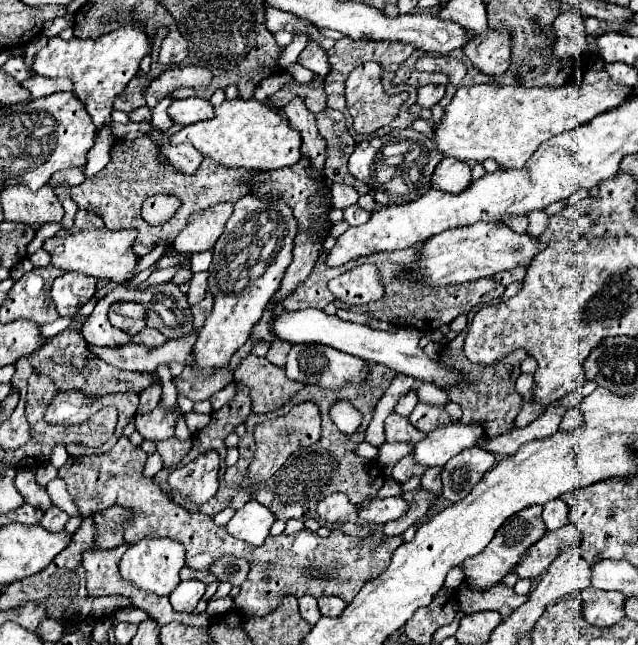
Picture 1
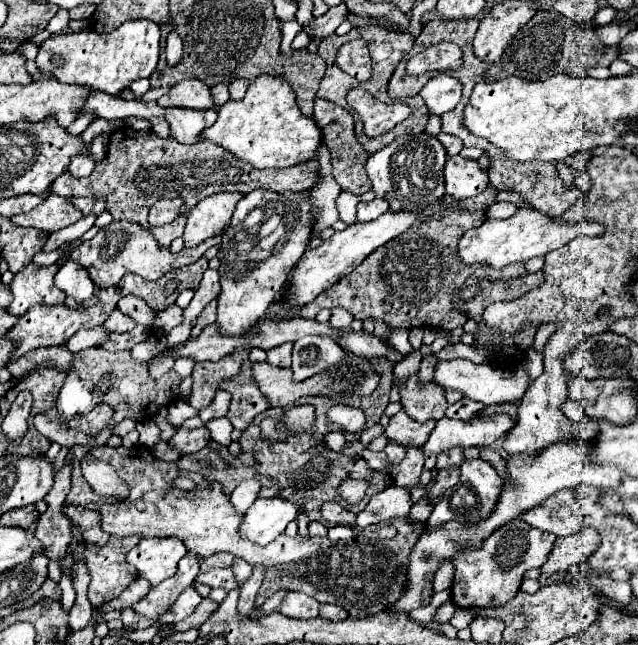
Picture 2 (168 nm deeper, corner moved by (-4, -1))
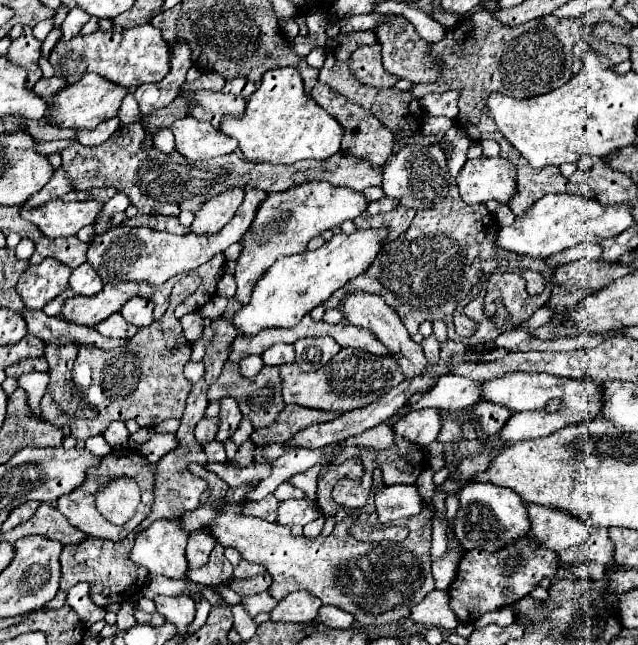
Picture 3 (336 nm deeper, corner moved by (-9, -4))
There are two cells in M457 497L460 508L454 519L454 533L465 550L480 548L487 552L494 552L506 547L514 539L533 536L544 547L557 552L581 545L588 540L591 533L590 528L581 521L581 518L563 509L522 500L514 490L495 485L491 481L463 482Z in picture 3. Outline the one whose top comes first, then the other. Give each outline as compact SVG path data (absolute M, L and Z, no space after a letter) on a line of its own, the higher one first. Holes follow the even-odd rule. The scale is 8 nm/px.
M468 480L463 482L457 497L460 508L454 519L454 533L465 550L480 548L494 552L506 547L514 539L531 536L523 500L509 487L495 485L491 481Z
M523 500L523 505L529 517L530 534L544 547L557 552L588 540L591 530L581 518L563 509L526 500Z

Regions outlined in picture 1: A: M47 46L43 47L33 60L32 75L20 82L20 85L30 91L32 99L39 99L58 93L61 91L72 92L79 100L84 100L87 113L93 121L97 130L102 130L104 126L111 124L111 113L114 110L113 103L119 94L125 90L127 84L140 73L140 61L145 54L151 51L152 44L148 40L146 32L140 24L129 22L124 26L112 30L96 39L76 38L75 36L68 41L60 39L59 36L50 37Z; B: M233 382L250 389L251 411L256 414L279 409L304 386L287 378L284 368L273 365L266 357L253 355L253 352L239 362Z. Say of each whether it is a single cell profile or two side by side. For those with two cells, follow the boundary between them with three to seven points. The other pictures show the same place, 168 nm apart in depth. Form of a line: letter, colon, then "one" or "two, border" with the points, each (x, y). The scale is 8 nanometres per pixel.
A: two, border (32, 72), (34, 71), (37, 74), (49, 77), (66, 77), (72, 85), (72, 91)
B: one

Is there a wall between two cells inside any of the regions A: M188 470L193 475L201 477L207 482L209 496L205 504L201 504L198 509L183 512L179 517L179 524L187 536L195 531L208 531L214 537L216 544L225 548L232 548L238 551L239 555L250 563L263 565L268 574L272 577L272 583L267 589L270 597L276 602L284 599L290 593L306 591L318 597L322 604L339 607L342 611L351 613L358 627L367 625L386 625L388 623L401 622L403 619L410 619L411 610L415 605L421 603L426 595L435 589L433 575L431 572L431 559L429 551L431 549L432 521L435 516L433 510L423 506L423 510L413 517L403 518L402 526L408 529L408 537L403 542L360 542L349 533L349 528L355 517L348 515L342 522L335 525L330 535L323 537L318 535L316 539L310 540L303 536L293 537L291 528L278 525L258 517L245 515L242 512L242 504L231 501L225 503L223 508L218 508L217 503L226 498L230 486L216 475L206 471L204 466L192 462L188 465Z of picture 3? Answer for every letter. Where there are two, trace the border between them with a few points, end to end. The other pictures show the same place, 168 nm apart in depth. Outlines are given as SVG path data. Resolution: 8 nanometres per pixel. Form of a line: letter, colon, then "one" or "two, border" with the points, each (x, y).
A: one

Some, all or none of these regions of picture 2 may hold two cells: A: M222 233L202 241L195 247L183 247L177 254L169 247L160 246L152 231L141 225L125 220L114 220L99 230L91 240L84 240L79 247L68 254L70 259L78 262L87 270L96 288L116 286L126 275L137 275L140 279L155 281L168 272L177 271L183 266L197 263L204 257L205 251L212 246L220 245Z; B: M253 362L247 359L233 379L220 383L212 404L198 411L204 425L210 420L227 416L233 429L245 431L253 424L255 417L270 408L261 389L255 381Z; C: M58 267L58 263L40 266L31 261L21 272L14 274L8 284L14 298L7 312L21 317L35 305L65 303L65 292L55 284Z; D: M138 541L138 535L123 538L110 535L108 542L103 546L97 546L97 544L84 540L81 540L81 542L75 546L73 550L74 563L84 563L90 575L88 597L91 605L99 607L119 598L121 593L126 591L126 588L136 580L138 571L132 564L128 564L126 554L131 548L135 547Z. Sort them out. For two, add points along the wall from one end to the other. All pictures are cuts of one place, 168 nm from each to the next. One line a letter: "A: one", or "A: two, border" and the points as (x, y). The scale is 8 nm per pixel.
A: one
B: two, border (219, 389), (226, 390), (231, 394), (227, 415)
C: one
D: one

